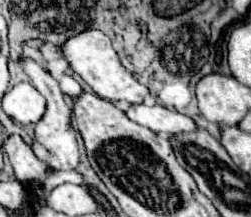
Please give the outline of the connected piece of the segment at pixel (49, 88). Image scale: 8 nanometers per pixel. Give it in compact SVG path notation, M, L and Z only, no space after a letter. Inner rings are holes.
M20 59L20 65L24 67L26 75L30 77L32 85L46 97L48 101L48 107L46 107L46 113L44 117L38 121L36 125L36 133L34 133L34 149L36 149L36 155L46 161L52 169L74 169L78 165L78 143L76 143L76 131L72 129L70 125L70 117L72 117L72 111L70 107L66 105L64 101L64 93L60 91L60 85L58 81L46 71L42 69L36 61L32 59Z

